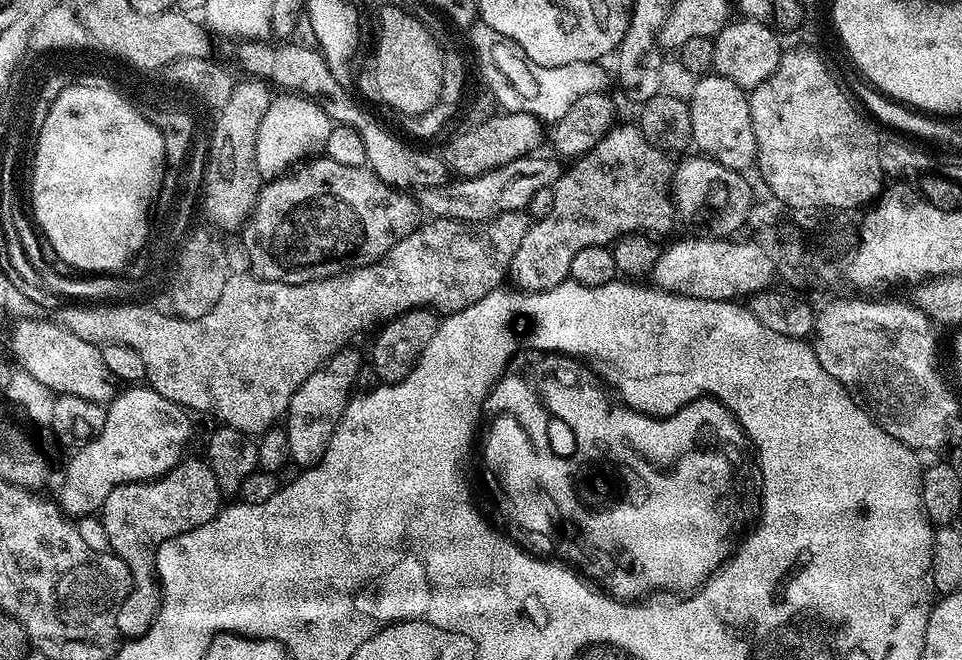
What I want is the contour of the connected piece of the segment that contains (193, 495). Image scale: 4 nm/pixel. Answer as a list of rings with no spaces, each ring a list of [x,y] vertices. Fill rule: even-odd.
[[[183,459],[167,475],[155,480],[116,486],[101,508],[100,519],[112,552],[122,558],[133,582],[115,616],[115,624],[123,639],[141,637],[159,619],[164,592],[156,574],[158,546],[170,537],[188,533],[212,521],[222,507],[222,493],[212,468],[203,459],[188,459]]]

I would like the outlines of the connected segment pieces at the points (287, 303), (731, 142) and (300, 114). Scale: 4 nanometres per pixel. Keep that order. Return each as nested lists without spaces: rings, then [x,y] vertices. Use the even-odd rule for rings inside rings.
[[[527,211],[498,214],[485,224],[432,218],[414,230],[414,234],[402,238],[402,242],[395,244],[387,256],[375,264],[338,272],[322,280],[287,284],[270,282],[255,274],[248,274],[243,279],[232,276],[212,309],[202,318],[193,320],[182,320],[175,314],[159,312],[144,304],[124,304],[128,302],[100,302],[95,306],[82,306],[86,308],[64,308],[54,320],[85,342],[97,346],[130,346],[130,350],[142,358],[147,383],[162,394],[162,398],[193,413],[209,412],[220,419],[221,425],[256,438],[273,427],[279,416],[281,419],[287,413],[294,390],[298,390],[314,370],[327,364],[330,357],[349,347],[355,336],[371,333],[377,326],[395,320],[412,308],[430,308],[440,314],[463,312],[466,306],[474,306],[474,302],[486,298],[486,294],[497,291],[509,275],[518,242],[526,238],[529,223]]]
[[[705,74],[701,75],[695,82],[697,84],[692,88],[692,96],[687,97],[693,145],[714,162],[718,162],[735,172],[747,173],[748,167],[753,167],[756,164],[756,139],[750,118],[750,106],[748,105],[749,93],[745,89],[739,88],[734,82],[730,82],[730,78],[725,76]]]
[[[281,93],[271,102],[263,115],[256,143],[255,160],[261,179],[277,179],[290,167],[319,153],[329,140],[334,122],[319,103],[303,94]],[[282,95],[282,96],[280,96]]]

